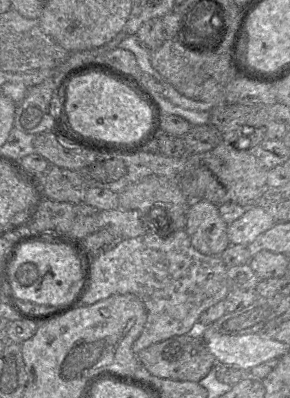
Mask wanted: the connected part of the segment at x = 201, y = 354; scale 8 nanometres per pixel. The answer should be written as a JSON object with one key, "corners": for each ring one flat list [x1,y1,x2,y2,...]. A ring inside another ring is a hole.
{"corners":[[199,331,154,343,137,354,137,358,153,376,192,382,199,382,206,377,216,364,214,355,209,351]]}

